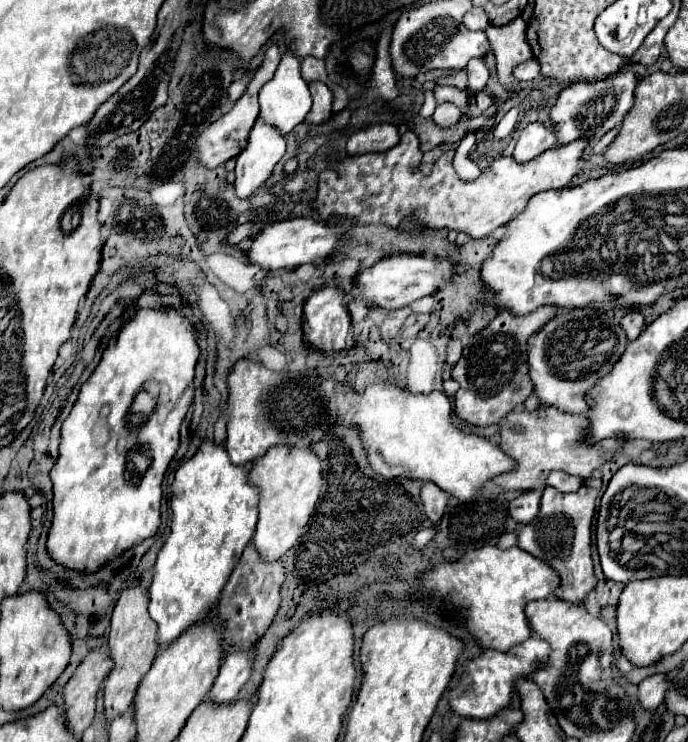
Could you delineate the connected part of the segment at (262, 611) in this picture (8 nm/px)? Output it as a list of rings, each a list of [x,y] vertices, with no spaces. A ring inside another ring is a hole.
[[[249,542],[243,550],[243,556],[235,570],[229,576],[229,582],[225,584],[221,592],[221,602],[219,602],[219,618],[225,622],[227,630],[223,636],[223,650],[229,654],[235,646],[247,646],[247,642],[257,642],[269,624],[273,622],[273,616],[279,610],[279,590],[285,580],[285,568],[281,560],[263,560],[263,556],[257,552],[253,542]]]

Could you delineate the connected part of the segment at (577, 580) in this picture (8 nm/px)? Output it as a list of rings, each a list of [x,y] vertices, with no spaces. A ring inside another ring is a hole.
[[[581,486],[571,494],[545,488],[539,514],[519,532],[517,546],[533,554],[535,558],[547,562],[553,570],[559,572],[561,586],[555,596],[573,604],[583,602],[587,592],[591,592],[597,584],[591,562],[591,520],[597,506],[597,494],[599,492],[589,486]]]

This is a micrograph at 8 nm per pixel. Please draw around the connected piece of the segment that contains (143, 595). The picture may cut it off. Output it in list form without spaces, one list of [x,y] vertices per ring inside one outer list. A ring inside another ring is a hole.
[[[135,578],[119,596],[113,618],[111,618],[111,632],[109,632],[109,648],[113,656],[113,670],[105,682],[105,714],[107,720],[111,722],[117,714],[125,712],[129,704],[133,704],[137,686],[141,678],[147,674],[159,644],[157,644],[157,624],[151,620],[147,612],[147,602],[149,602],[149,590],[145,588],[145,582],[141,578]]]

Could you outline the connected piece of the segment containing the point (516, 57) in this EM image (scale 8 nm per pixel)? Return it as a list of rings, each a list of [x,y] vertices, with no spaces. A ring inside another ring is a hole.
[[[515,18],[513,22],[509,22],[505,26],[491,24],[485,30],[491,50],[495,54],[495,60],[497,60],[499,82],[501,82],[501,86],[505,86],[509,90],[513,90],[519,84],[513,76],[513,68],[533,56],[531,46],[527,44],[527,38],[525,38],[525,28],[527,28],[527,24],[521,18]]]

